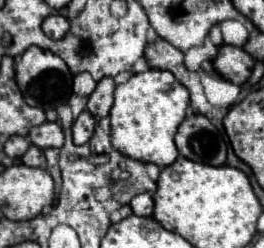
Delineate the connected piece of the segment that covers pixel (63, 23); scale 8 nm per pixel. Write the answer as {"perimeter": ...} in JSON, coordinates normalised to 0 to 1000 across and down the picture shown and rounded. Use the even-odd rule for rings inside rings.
{"perimeter":[[[182,65],[182,73],[167,81],[159,113],[167,113],[174,145],[189,145],[189,153],[205,153],[205,161],[227,161],[227,153],[258,129],[265,89],[258,89],[258,73],[242,73],[242,65]]]}

